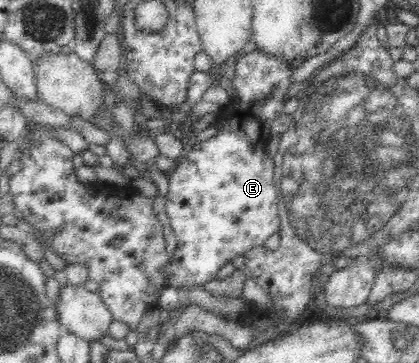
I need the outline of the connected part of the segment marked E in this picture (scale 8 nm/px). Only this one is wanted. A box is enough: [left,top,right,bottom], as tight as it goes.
[162,49,294,294]

